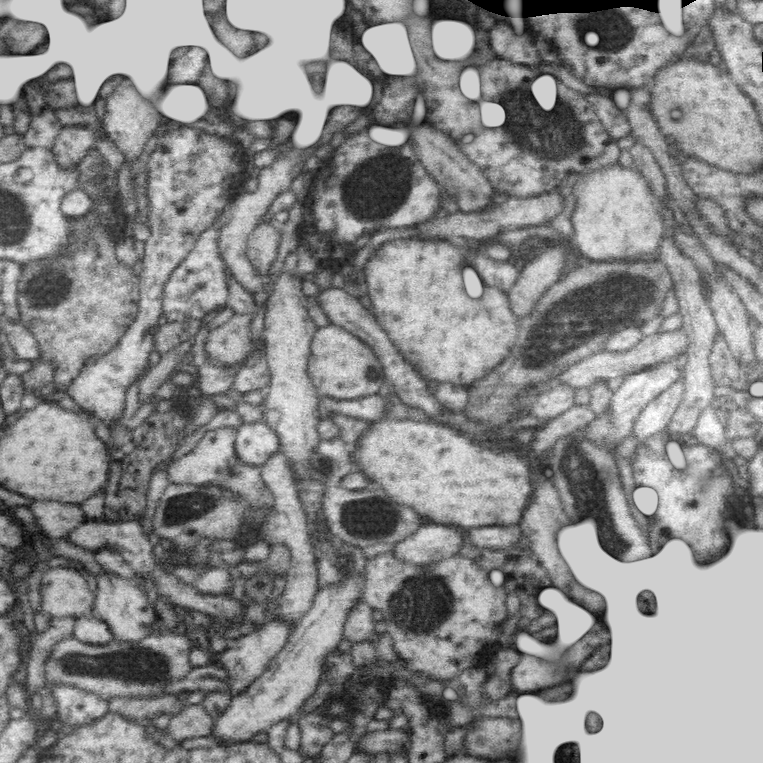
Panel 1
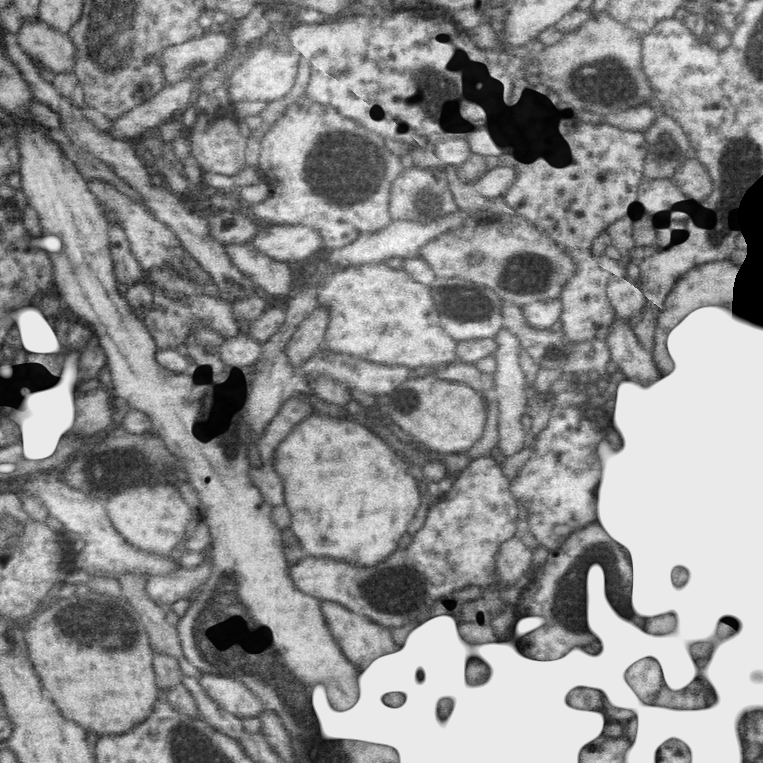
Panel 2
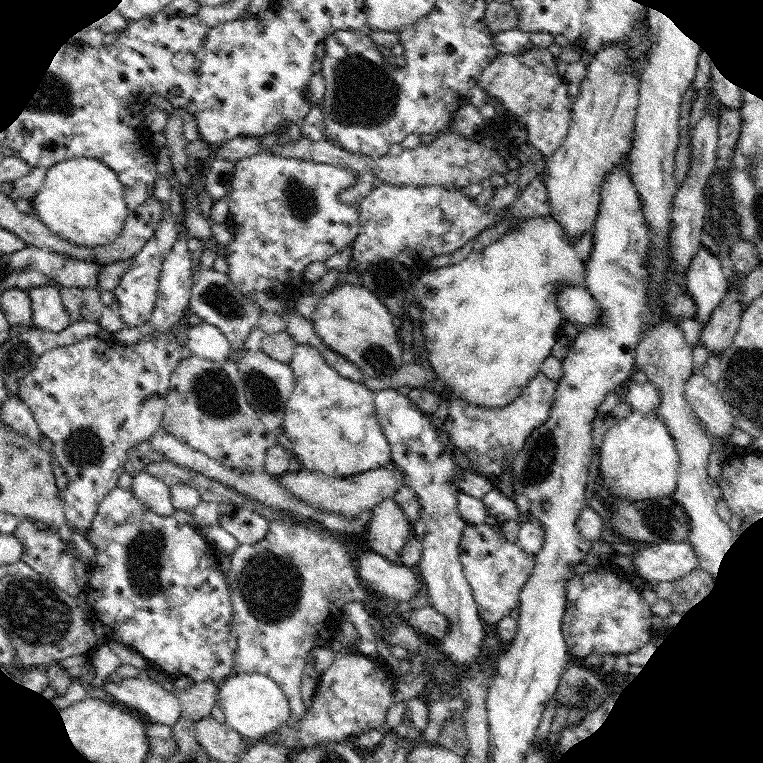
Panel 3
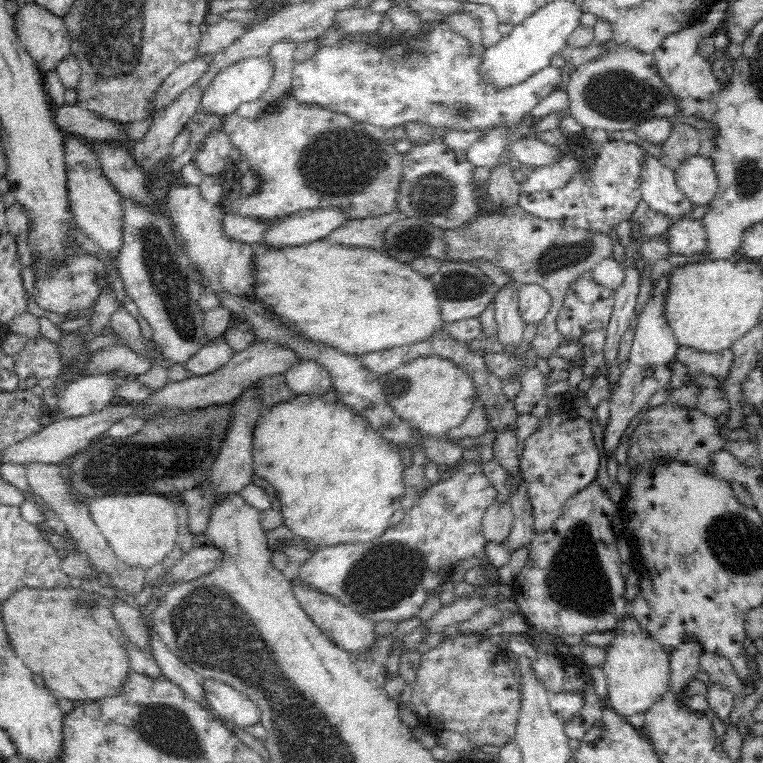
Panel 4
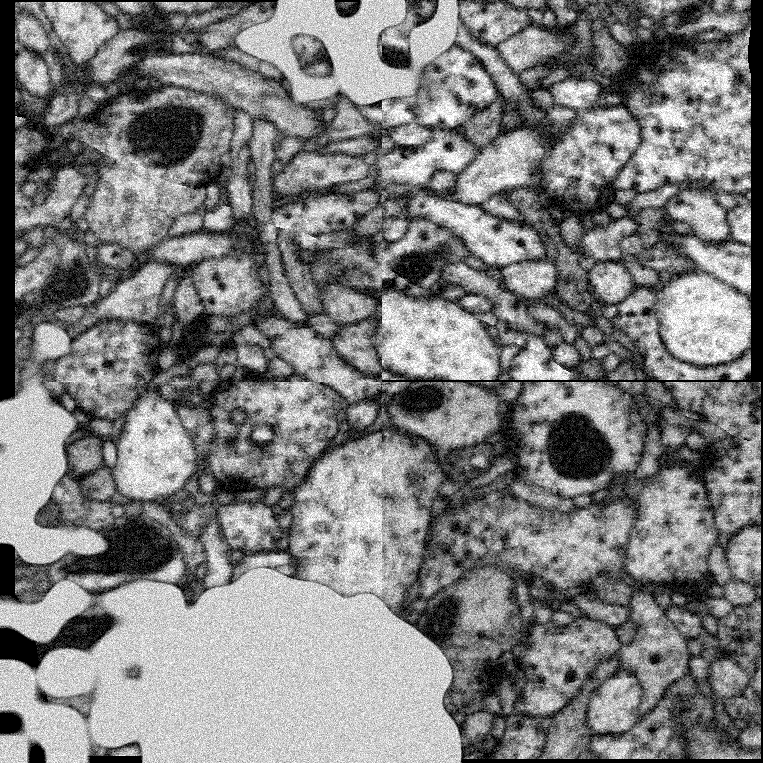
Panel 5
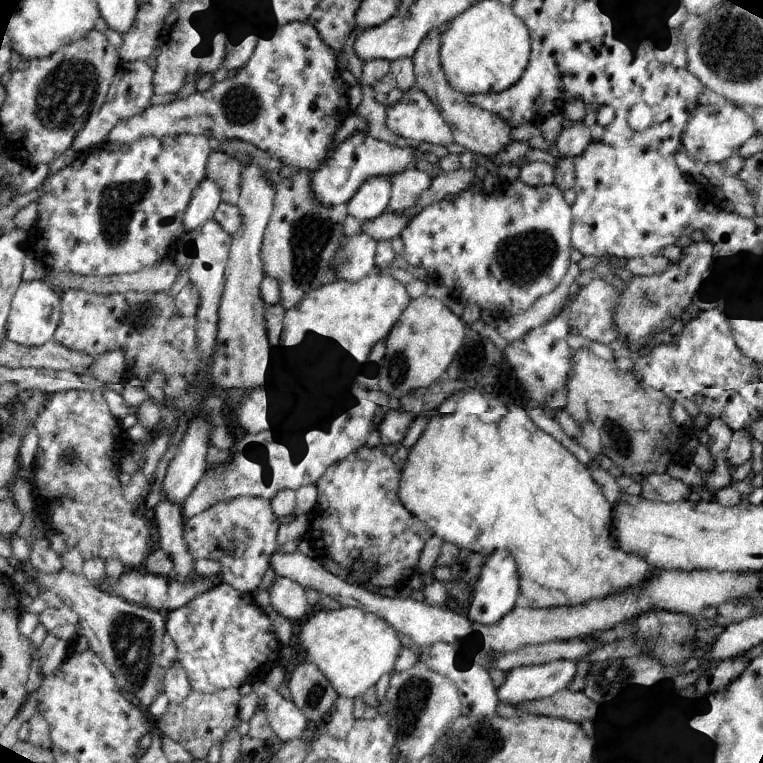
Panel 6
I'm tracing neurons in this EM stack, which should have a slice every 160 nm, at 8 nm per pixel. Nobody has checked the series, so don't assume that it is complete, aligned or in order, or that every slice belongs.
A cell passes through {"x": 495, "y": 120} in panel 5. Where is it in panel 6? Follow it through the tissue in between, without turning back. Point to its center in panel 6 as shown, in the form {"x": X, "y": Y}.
{"x": 222, "y": 167}

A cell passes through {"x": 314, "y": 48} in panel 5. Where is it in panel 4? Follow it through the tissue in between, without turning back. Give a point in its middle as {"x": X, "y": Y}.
{"x": 245, "y": 82}

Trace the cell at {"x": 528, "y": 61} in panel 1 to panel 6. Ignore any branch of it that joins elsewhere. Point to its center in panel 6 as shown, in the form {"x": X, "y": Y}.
{"x": 523, "y": 685}

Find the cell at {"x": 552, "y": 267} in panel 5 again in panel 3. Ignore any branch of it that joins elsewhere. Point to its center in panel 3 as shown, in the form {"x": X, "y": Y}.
{"x": 206, "y": 341}

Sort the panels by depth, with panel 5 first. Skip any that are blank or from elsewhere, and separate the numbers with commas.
5, 6, 3, 2, 4, 1

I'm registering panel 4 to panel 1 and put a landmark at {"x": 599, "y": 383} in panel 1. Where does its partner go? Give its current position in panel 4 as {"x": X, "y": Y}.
{"x": 156, "y": 390}

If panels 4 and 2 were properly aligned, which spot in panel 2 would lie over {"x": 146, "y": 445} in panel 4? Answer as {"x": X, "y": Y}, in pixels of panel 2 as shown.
{"x": 162, "y": 446}

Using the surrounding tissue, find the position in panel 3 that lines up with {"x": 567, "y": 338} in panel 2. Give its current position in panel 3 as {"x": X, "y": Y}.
{"x": 215, "y": 307}

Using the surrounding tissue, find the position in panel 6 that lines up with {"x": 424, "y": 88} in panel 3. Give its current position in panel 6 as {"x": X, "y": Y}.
{"x": 668, "y": 358}

